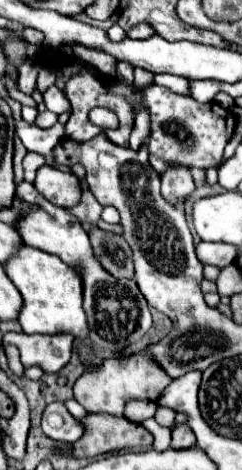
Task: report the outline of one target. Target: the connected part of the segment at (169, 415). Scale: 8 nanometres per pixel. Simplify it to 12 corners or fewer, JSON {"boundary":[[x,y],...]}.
{"boundary":[[158,406],[155,420],[163,427],[171,427],[176,412]]}

